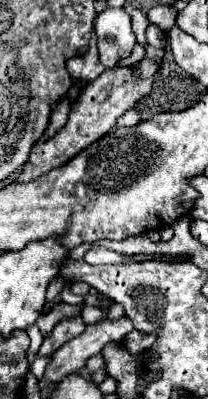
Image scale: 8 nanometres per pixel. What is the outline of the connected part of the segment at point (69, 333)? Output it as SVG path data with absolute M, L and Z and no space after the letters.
M75 316L75 318L67 318L67 320L61 320L61 322L53 328L51 336L47 336L47 338L43 340L43 344L41 344L39 352L37 352L37 356L39 356L39 358L51 356L51 354L57 352L67 340L79 336L83 330L85 330L85 322L83 322L79 316Z

